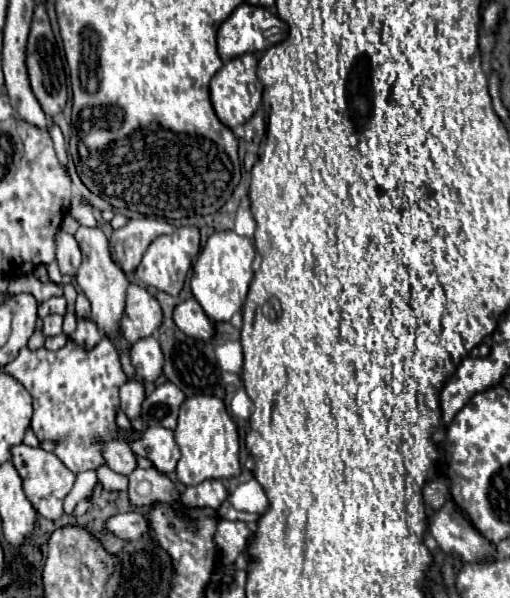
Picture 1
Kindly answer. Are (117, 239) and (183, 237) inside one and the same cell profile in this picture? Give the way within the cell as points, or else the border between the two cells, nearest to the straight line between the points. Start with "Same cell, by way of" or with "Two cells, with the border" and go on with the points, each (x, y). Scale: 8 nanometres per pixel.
Two cells, with the border (134, 274), (148, 246), (160, 236), (173, 234), (176, 225)

